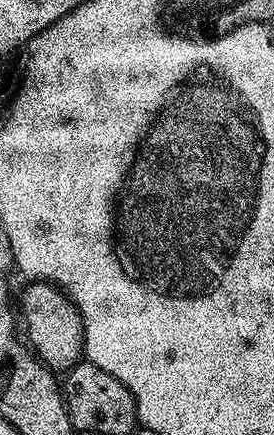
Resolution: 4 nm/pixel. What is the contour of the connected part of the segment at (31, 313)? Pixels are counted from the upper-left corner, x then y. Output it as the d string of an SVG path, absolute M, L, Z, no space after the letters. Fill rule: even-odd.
M32 281L27 285L29 287L25 289L24 296L18 299L23 330L25 327L32 334L31 346L45 367L56 373L67 373L81 362L84 355L84 318L80 316L75 303L57 284Z

